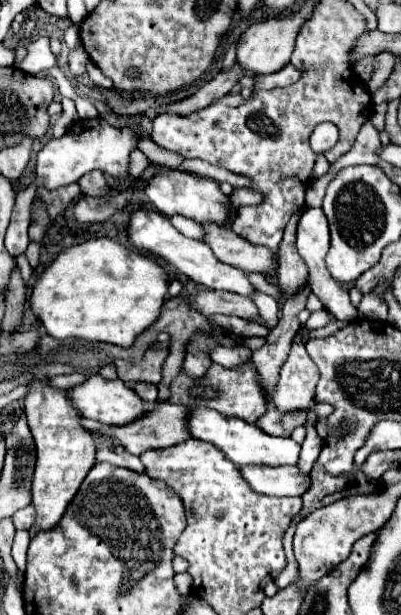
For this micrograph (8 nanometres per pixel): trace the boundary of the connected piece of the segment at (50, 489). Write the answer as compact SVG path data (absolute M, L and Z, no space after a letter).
M35 381L29 383L29 387L31 389L25 397L25 415L37 449L37 467L31 485L37 519L29 529L29 535L37 535L37 531L57 527L57 523L63 519L79 485L95 465L95 443L91 433L83 429L79 411L67 401L63 391L51 389L47 381Z

